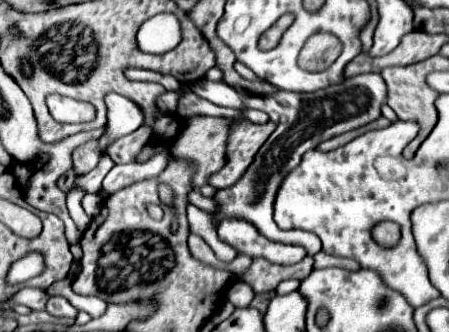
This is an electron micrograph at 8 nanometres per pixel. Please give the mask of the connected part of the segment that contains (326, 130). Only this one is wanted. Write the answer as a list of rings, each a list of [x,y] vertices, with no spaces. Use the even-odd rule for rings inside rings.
[[[360,74],[354,78],[346,78],[338,86],[330,86],[330,90],[318,90],[312,94],[294,94],[294,92],[276,92],[270,98],[266,96],[242,96],[233,87],[223,81],[212,82],[201,80],[194,83],[192,91],[218,106],[235,108],[235,109],[256,109],[266,112],[270,120],[276,122],[274,134],[266,140],[266,144],[260,148],[256,154],[252,166],[244,174],[242,180],[238,180],[230,188],[218,190],[214,196],[218,202],[218,212],[214,212],[216,220],[220,222],[222,218],[244,218],[252,222],[260,234],[274,242],[292,242],[300,244],[308,250],[310,256],[318,254],[322,250],[320,240],[316,234],[310,232],[298,232],[290,230],[284,232],[276,226],[273,220],[273,206],[276,192],[284,180],[284,176],[294,170],[300,162],[302,156],[316,148],[320,142],[350,132],[354,128],[360,128],[380,116],[380,106],[386,102],[386,82],[380,74]],[[332,88],[342,88],[342,90],[332,90]]]

